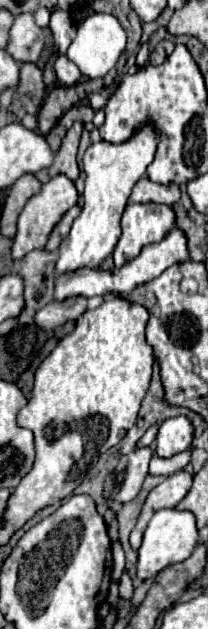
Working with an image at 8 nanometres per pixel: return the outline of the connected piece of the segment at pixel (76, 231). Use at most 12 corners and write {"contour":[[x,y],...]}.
{"contour":[[158,130],[90,144],[84,206],[58,248],[56,274],[112,254]]}

